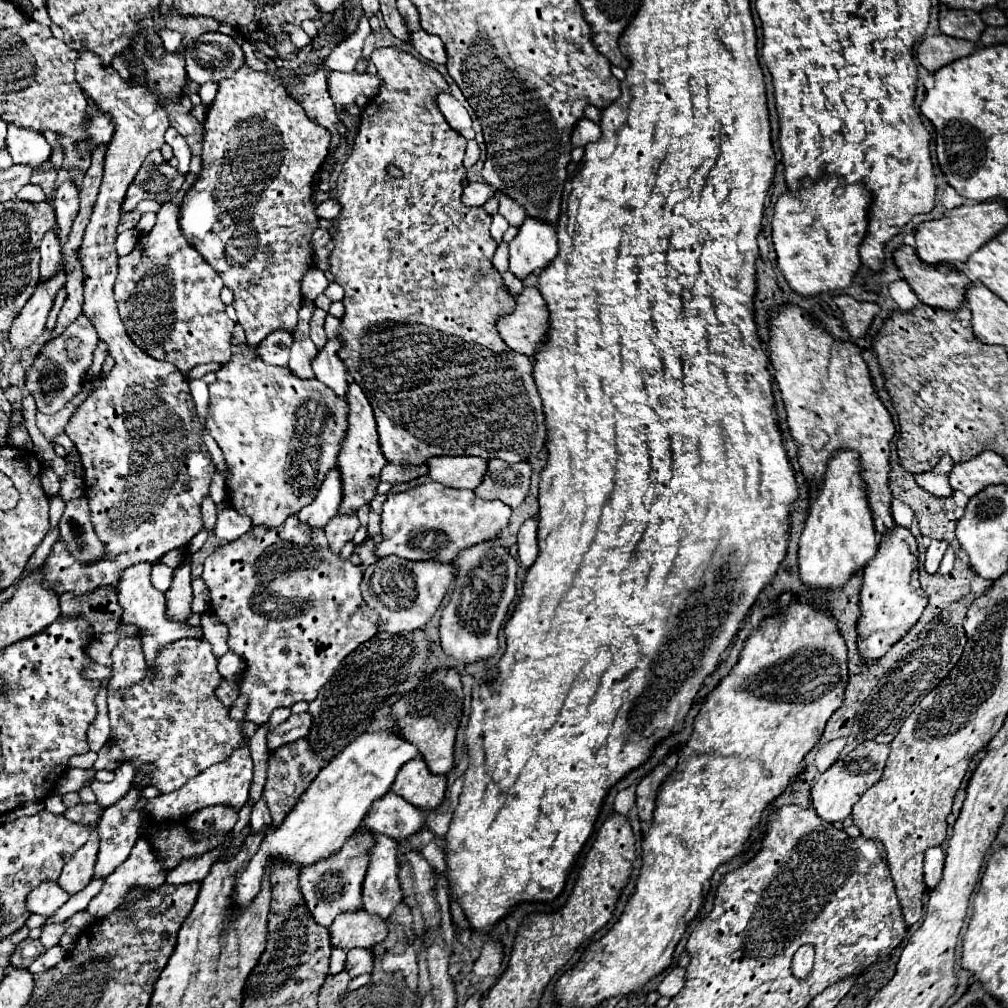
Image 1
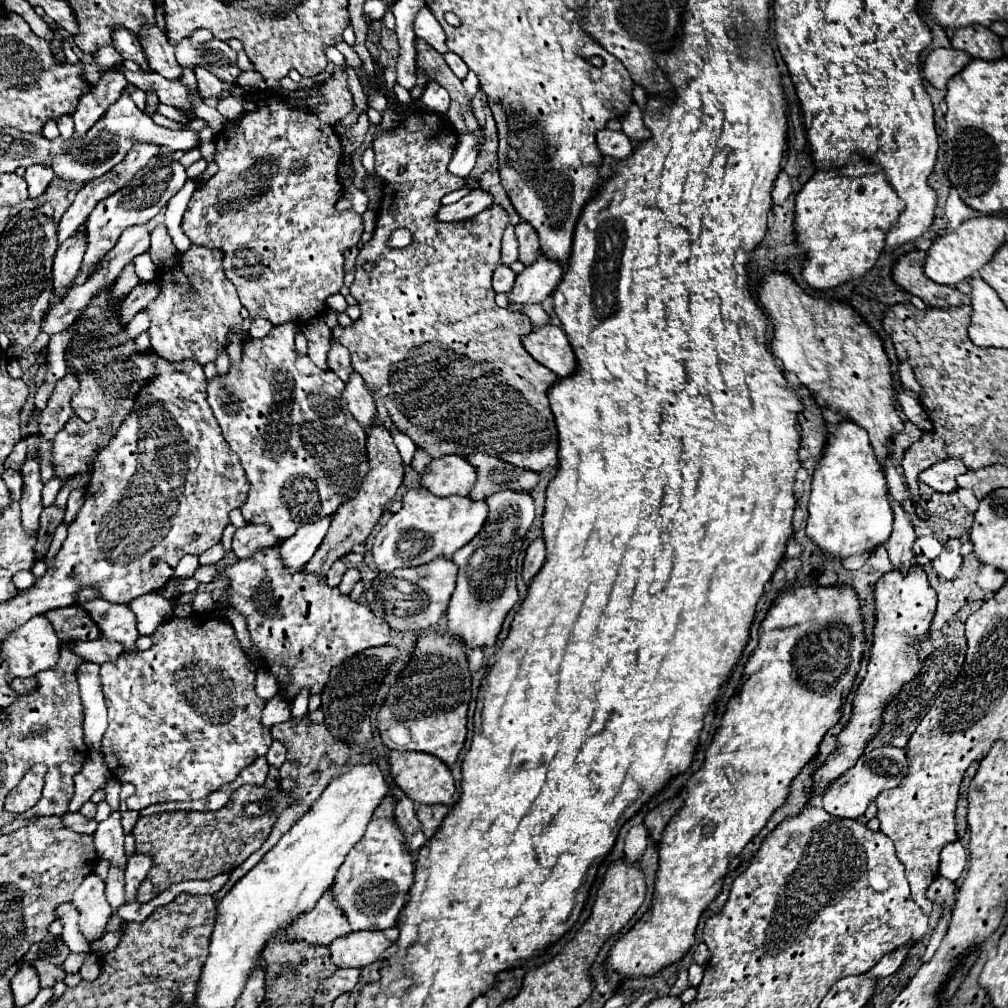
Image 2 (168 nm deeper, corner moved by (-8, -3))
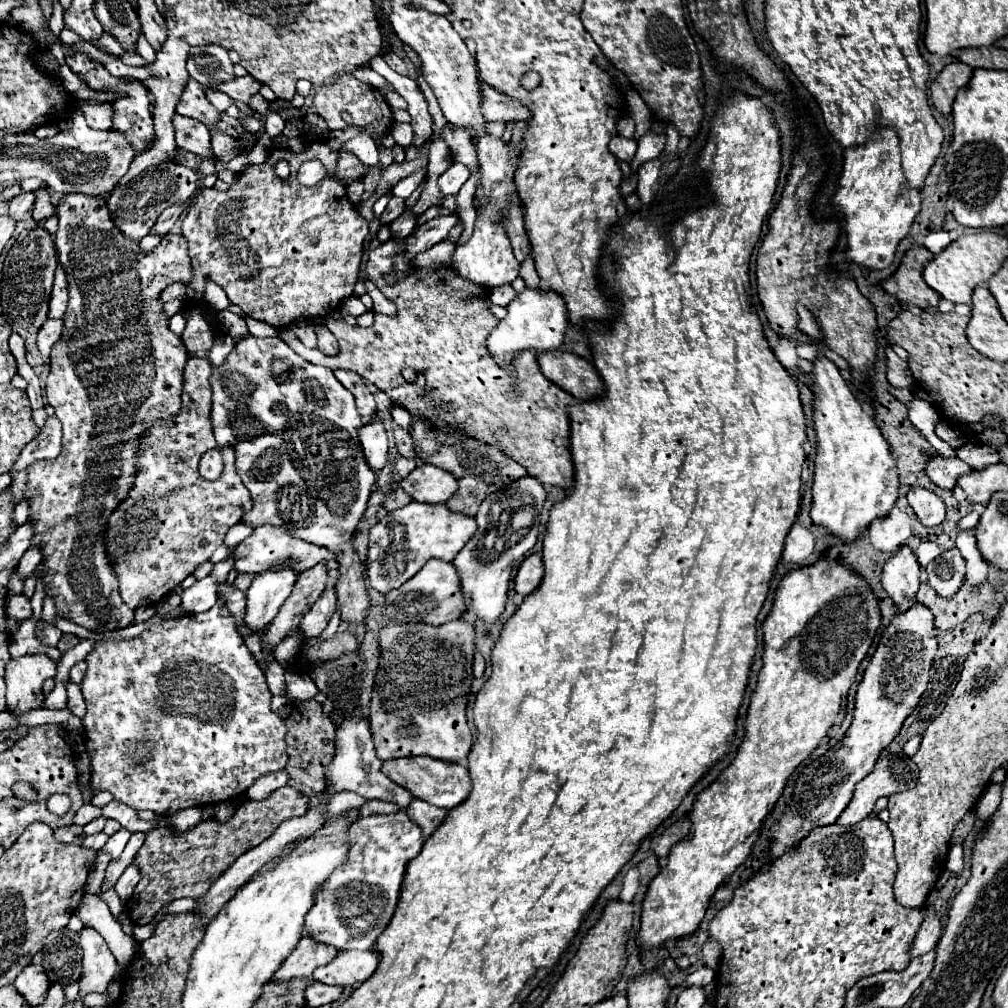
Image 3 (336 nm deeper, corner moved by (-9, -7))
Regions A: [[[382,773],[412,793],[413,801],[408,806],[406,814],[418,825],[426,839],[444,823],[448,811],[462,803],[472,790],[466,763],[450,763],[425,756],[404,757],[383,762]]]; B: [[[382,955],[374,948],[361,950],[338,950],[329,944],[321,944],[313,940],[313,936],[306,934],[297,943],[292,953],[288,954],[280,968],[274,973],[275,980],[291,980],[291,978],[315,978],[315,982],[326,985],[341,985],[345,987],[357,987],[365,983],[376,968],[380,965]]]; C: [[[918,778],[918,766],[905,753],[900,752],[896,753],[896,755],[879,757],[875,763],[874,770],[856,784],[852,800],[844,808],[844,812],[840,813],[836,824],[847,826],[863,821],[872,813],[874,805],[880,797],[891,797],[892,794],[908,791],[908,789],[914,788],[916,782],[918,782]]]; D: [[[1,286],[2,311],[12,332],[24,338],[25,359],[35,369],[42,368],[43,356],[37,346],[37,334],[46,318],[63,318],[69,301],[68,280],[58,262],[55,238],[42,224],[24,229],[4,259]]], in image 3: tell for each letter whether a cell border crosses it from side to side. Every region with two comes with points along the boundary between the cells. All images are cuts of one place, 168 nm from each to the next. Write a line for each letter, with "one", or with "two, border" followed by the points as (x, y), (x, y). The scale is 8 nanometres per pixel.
A: two, border (413, 798), (417, 797), (421, 800), (426, 800), (431, 804), (448, 810)
B: two, border (339, 950), (331, 960), (318, 966), (311, 975)
C: one
D: two, border (60, 265), (54, 271), (47, 310), (48, 317)

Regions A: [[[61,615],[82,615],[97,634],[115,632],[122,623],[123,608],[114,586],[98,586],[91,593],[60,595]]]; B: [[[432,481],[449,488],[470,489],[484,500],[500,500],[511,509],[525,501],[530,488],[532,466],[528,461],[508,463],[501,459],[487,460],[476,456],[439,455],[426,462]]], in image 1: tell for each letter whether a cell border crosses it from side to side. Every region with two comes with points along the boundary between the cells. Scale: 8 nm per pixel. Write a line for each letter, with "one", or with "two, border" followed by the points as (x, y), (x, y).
A: one
B: two, border (489, 460), (486, 474), (474, 490)

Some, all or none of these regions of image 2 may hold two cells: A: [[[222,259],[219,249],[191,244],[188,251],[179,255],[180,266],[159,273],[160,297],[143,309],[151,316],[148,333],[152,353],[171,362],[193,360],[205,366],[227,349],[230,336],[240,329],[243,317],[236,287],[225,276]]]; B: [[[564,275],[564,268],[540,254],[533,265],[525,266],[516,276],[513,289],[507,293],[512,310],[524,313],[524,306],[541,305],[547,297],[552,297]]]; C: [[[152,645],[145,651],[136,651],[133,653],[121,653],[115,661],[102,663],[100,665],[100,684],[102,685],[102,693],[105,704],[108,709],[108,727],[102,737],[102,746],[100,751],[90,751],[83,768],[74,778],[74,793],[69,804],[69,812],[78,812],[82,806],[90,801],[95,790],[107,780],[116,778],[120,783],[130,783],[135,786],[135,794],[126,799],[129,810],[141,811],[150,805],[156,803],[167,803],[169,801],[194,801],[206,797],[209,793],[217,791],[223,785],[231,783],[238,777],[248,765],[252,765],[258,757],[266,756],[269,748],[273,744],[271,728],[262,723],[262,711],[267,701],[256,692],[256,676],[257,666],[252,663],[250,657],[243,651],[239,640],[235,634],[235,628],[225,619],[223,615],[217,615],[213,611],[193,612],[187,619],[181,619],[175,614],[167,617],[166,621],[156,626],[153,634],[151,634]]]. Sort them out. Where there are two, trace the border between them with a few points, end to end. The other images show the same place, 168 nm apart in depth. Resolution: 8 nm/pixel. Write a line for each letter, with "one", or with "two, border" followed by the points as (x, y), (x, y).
A: one
B: one
C: two, border (100, 751), (103, 763), (112, 777)

